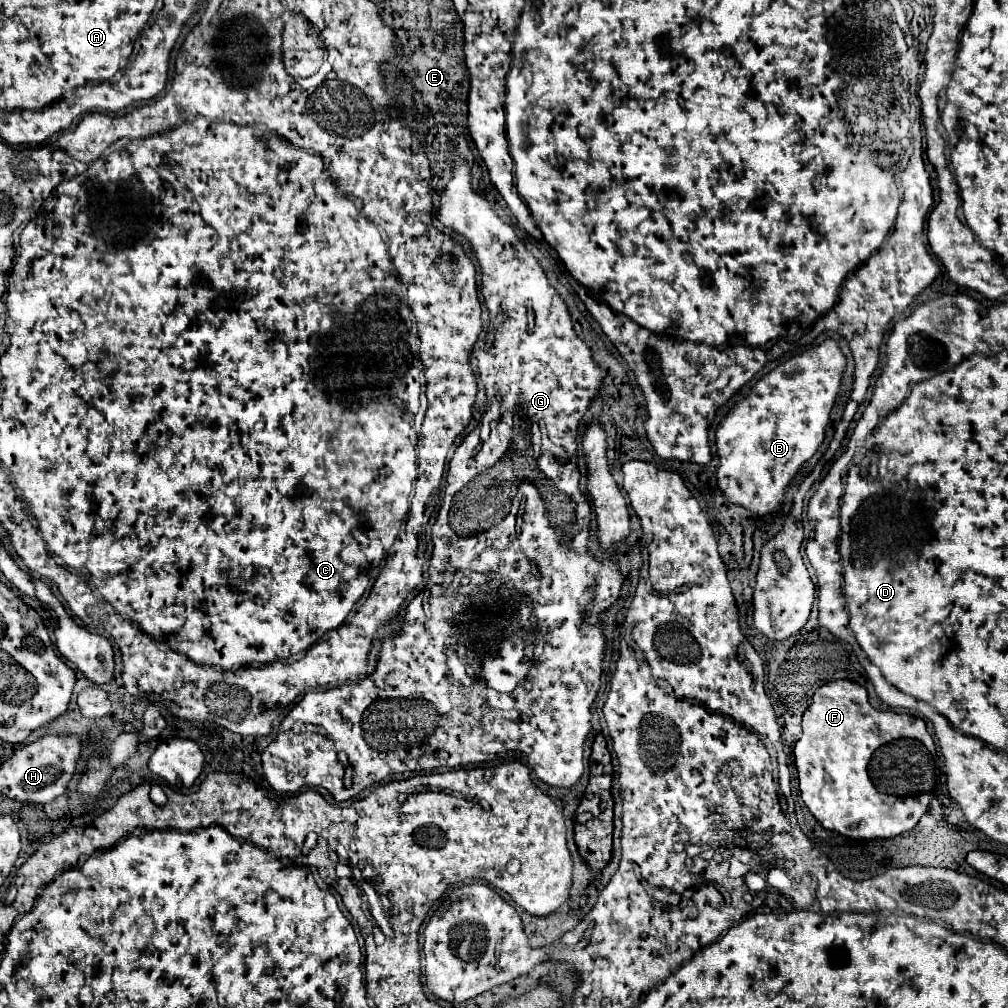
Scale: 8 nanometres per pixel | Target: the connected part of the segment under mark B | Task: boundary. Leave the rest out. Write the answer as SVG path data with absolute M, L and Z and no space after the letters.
M829 339L759 379L751 393L729 411L715 433L719 453L717 483L727 501L761 515L781 507L789 481L813 457L825 437L843 369L845 357L837 343Z

